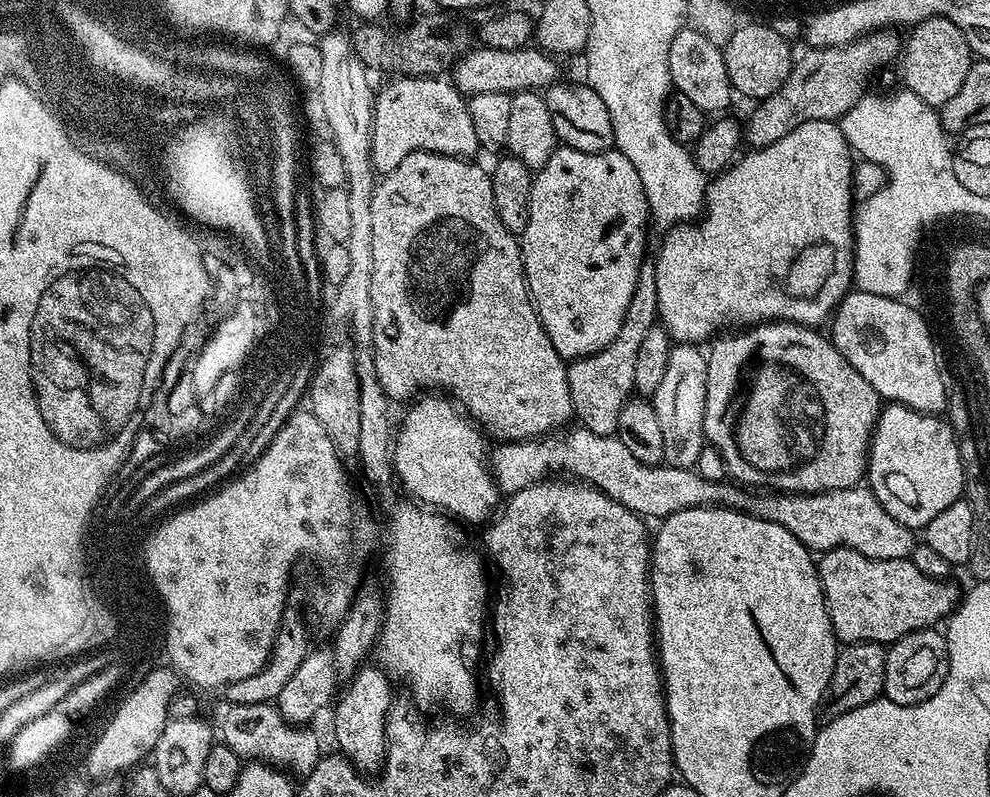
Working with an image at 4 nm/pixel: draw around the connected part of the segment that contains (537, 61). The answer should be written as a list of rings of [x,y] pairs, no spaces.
[[[483,46],[473,47],[456,61],[450,72],[450,79],[459,92],[469,97],[487,92],[530,92],[543,90],[557,83],[557,61],[547,52],[536,46],[520,49],[492,49]]]

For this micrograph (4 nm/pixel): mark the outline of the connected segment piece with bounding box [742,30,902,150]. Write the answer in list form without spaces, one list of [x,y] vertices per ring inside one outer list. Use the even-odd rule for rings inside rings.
[[[877,30],[860,36],[854,42],[837,48],[808,48],[805,56],[795,61],[782,86],[765,100],[759,101],[743,125],[742,136],[749,149],[765,148],[778,138],[792,135],[802,122],[839,121],[851,107],[866,95],[868,76],[884,68],[902,52],[902,40],[895,31]]]

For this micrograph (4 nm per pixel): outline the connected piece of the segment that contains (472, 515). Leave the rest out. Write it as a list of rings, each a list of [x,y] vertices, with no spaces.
[[[444,394],[421,395],[407,408],[404,421],[401,424],[399,421],[392,450],[398,484],[421,506],[443,512],[457,521],[483,525],[502,500],[501,490],[492,477],[490,445],[485,433]]]

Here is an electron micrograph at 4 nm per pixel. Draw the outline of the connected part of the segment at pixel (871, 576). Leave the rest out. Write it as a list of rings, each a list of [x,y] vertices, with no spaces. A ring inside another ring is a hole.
[[[831,548],[818,560],[820,584],[828,602],[832,629],[841,645],[869,640],[891,646],[904,636],[947,621],[956,611],[958,592],[952,582],[922,574],[911,559],[875,560],[849,548]]]

